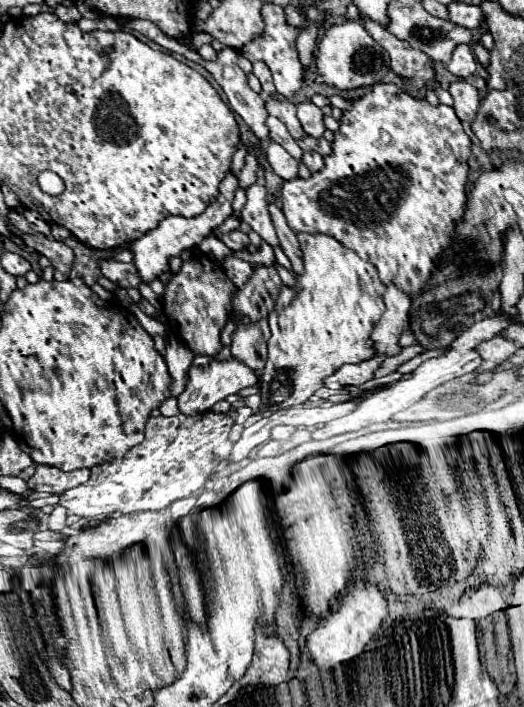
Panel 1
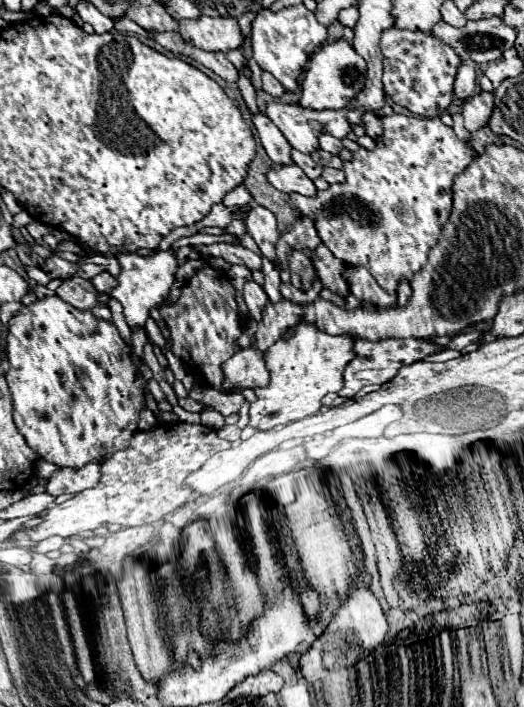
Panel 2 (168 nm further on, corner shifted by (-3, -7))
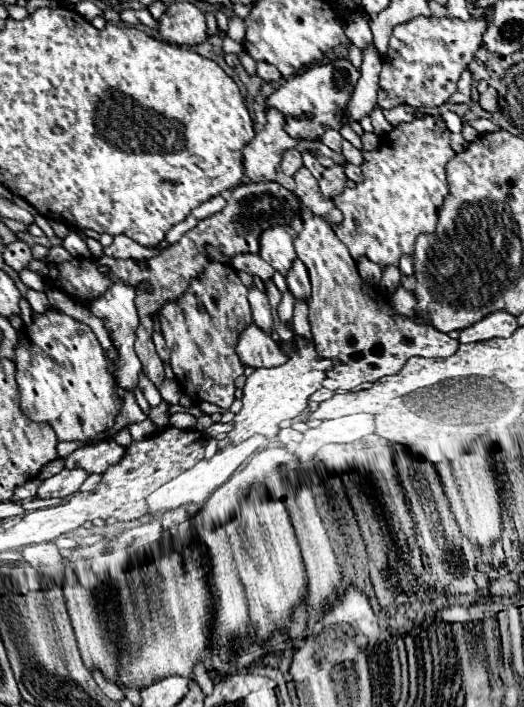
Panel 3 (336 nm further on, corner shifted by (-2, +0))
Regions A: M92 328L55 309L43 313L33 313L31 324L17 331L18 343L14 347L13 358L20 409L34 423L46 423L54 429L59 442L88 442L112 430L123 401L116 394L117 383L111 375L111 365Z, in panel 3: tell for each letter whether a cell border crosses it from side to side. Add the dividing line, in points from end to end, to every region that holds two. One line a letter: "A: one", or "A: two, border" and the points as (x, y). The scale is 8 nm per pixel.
A: one

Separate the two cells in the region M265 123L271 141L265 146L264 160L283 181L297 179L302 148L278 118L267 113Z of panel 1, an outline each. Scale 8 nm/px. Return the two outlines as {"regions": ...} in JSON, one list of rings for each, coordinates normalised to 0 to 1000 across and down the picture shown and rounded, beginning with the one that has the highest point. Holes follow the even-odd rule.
{"regions":[[[[510,160],[506,174],[513,182],[517,199],[534,204],[561,225],[574,228],[578,212],[573,209],[573,205],[569,205],[565,197],[550,187],[548,181],[544,181],[540,173],[534,173],[531,167]]],[[[513,199],[506,207],[504,226],[513,229],[513,236],[519,236],[521,243],[540,256],[569,252],[573,228],[561,225],[534,204]]]]}

